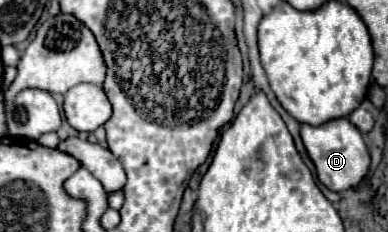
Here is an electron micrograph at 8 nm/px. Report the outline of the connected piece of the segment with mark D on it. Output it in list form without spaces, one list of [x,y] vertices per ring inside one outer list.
[[[347,118],[331,120],[323,126],[309,126],[301,124],[301,138],[305,144],[305,150],[309,158],[315,164],[315,172],[321,184],[325,184],[333,192],[343,192],[349,188],[355,188],[369,170],[369,152],[363,142],[363,134],[351,126]]]

